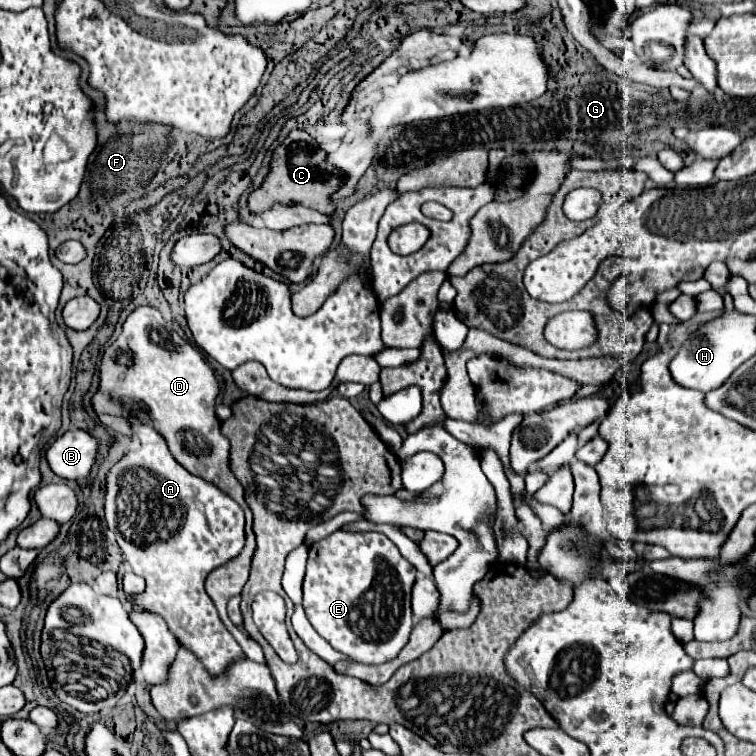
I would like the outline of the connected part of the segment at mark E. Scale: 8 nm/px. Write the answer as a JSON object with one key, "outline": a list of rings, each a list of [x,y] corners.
{"outline":[[[337,530],[309,548],[307,574],[303,580],[303,608],[311,626],[315,626],[319,636],[323,636],[337,652],[363,664],[385,662],[397,656],[413,630],[411,586],[415,576],[417,570],[401,558],[401,552],[385,534]]]}

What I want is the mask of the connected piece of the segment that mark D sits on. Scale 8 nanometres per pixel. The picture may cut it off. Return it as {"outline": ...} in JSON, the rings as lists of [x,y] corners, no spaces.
{"outline":[[[143,306],[127,318],[117,342],[105,348],[101,360],[101,386],[93,396],[93,408],[97,414],[129,414],[137,422],[153,426],[167,440],[173,458],[183,468],[225,490],[245,510],[247,544],[241,558],[235,558],[229,566],[213,570],[205,582],[205,590],[211,594],[219,616],[225,618],[229,598],[241,594],[245,582],[249,580],[257,542],[251,528],[251,510],[243,498],[245,490],[229,468],[229,440],[221,434],[221,420],[215,414],[215,400],[217,376],[203,354],[185,338],[165,328],[159,310]]]}

